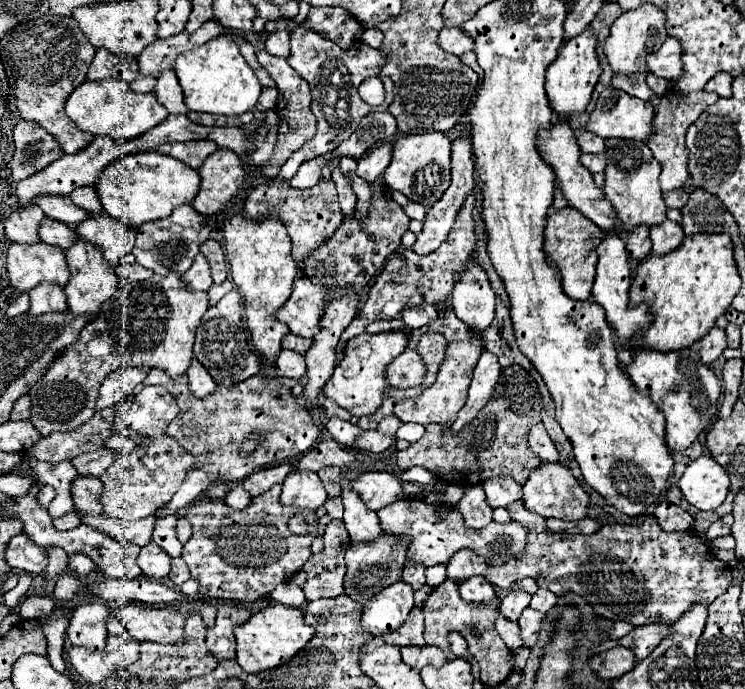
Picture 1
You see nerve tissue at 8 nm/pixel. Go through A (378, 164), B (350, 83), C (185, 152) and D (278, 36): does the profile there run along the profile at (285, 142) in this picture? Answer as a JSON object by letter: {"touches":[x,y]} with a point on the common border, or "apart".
{"A":"apart","B":{"touches":[310,109]},"C":"apart","D":{"touches":[273,55]}}

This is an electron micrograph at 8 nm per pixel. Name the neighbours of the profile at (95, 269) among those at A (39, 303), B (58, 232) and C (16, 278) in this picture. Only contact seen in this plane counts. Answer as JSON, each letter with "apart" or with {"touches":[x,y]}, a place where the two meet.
{"A":{"touches":[65,298]},"B":{"touches":[71,245]},"C":{"touches":[67,268]}}

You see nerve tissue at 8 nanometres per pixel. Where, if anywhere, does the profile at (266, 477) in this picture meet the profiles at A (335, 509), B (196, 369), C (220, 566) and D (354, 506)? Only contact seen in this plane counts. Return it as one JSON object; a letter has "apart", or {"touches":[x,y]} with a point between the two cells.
{"A":"apart","B":"apart","C":{"touches":[267,489]},"D":"apart"}

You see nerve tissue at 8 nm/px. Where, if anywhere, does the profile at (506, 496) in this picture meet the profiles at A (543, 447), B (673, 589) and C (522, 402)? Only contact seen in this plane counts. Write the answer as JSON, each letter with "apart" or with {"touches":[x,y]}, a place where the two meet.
{"A":"apart","B":{"touches":[512,502]},"C":{"touches":[502,476]}}

